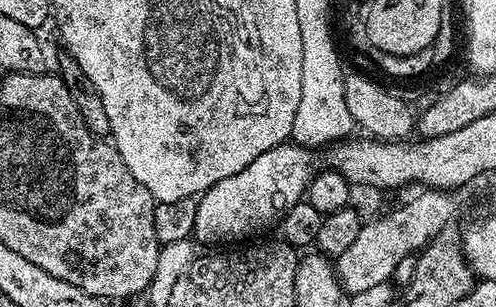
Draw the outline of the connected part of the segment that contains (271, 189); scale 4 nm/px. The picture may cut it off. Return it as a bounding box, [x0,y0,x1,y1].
[193,141,314,241]

